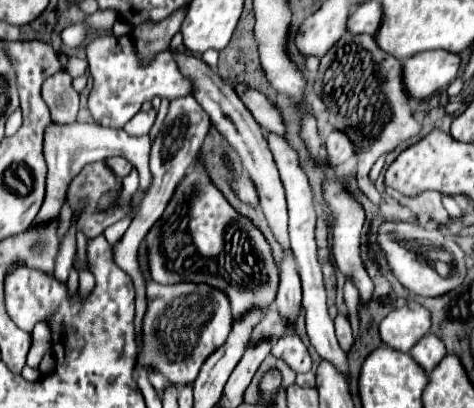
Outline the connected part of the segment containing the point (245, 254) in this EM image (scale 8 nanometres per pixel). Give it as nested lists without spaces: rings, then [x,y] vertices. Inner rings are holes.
[[[201,163],[183,179],[175,199],[145,237],[145,247],[151,279],[157,283],[211,283],[227,291],[233,315],[247,311],[251,303],[259,303],[265,309],[275,301],[279,275],[267,241],[247,217],[239,215],[227,203],[221,191],[209,181]]]

